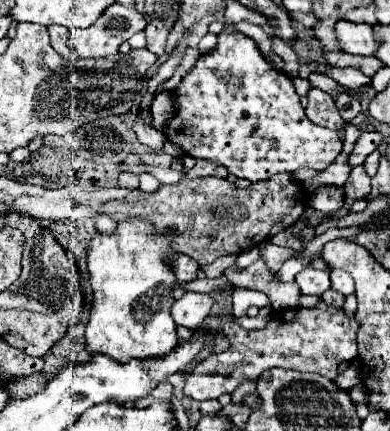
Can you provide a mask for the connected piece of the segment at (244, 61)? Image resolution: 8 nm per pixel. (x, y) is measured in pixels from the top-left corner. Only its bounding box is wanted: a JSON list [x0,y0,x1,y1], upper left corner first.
[165,31,343,183]

